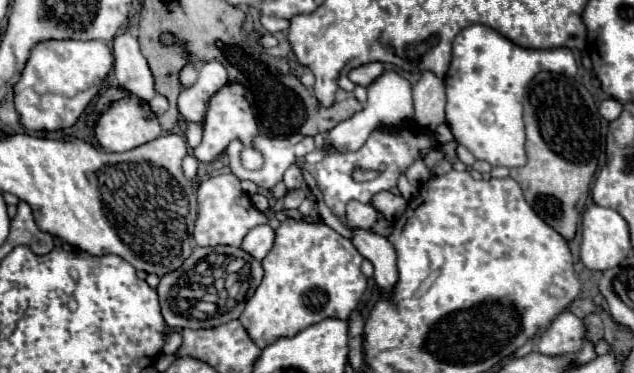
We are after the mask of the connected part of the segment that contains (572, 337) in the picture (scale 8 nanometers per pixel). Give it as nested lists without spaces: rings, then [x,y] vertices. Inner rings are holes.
[[[561,312],[537,342],[537,350],[547,356],[579,352],[585,338],[583,322],[573,312]]]

